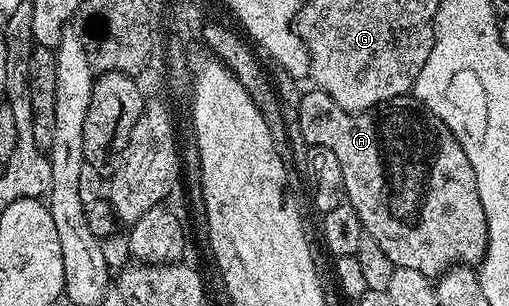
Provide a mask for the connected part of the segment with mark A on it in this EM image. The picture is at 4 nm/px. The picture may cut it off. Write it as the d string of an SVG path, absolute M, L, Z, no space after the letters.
M311 90L296 107L296 127L301 137L316 147L312 149L334 153L342 168L345 200L358 213L363 234L378 241L378 249L390 257L393 268L418 269L435 280L450 267L479 264L488 252L488 226L474 171L451 131L408 97L391 99L370 111L347 111L325 91Z

